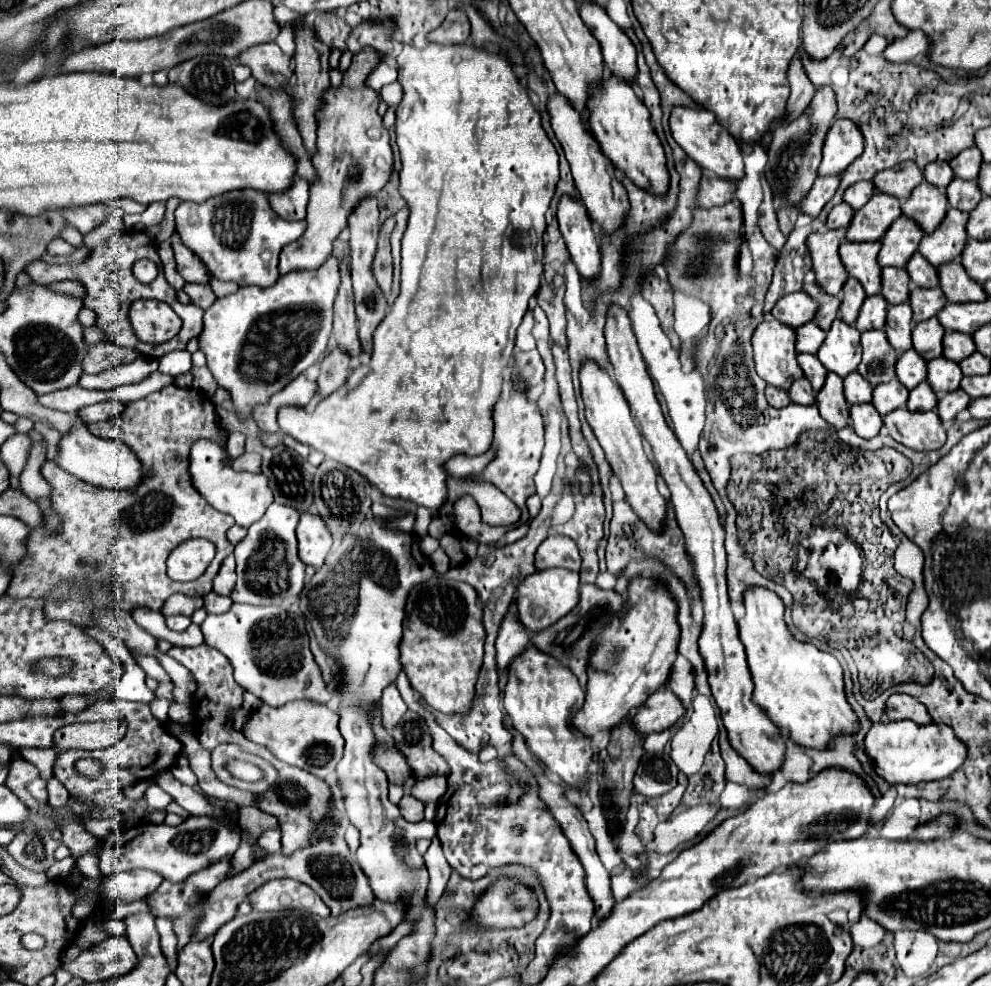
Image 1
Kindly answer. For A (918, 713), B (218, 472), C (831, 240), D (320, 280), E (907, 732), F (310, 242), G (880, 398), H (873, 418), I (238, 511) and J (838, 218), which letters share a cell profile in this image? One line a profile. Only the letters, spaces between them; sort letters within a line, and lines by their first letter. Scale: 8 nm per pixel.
A
B I
C
D
E
F
G
H
J

